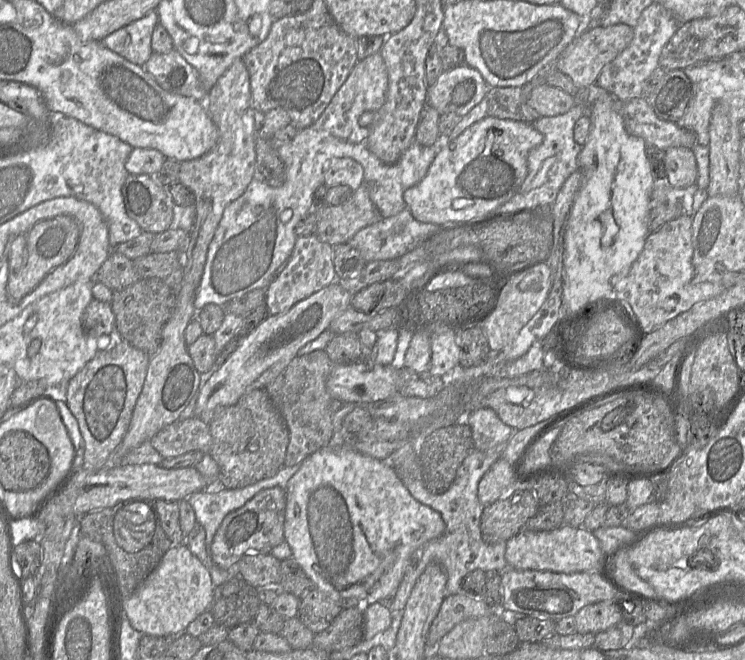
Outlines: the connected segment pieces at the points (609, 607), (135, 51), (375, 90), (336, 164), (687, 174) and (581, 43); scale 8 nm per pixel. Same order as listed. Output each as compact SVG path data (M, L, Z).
M603 601L584 606L574 616L576 632L597 634L624 621L617 601Z
M151 10L142 18L109 34L101 43L131 63L144 66L153 53L151 38L158 21L156 10Z
M380 52L359 60L313 125L350 143L365 141L369 135L369 127L361 126L359 119L363 113L374 113L382 107L388 92L388 81L387 67Z
M349 157L332 159L325 166L323 182L327 187L348 185L355 191L364 182L364 169L360 163Z
M669 147L663 152L663 159L667 184L678 189L696 184L697 162L692 149Z
M626 24L590 26L583 30L555 61L558 71L570 77L580 89L588 89L597 82L604 66L615 59L629 45L633 36L633 28Z

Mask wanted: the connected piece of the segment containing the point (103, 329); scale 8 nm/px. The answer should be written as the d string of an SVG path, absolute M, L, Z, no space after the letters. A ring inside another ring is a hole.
M93 298L82 315L81 325L88 336L110 334L116 327L116 319L110 303Z

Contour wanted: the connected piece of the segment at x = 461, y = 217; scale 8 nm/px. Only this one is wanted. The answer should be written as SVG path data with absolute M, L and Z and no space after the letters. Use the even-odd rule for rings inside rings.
M485 117L470 127L465 129L457 138L449 140L443 138L439 144L436 156L429 167L426 176L415 186L412 186L404 191L403 199L407 208L411 211L413 217L420 222L434 223L438 225L450 225L462 222L476 221L482 219L488 219L506 212L495 212L501 205L509 201L520 189L528 173L528 155L543 141L543 135L531 124L523 121L517 121L512 119L500 119L497 117Z

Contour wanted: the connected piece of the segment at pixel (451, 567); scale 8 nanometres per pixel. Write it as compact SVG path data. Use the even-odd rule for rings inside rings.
M501 443L486 451L474 448L459 466L451 486L441 494L434 494L424 486L421 480L421 471L420 478L413 478L413 474L410 474L409 477L402 477L401 481L404 486L418 502L441 514L446 529L440 537L427 542L413 553L396 593L387 602L391 611L405 609L414 585L430 563L442 565L447 572L445 597L464 592L461 587L463 578L476 569L486 572L505 571L509 568L505 558L506 542L488 544L482 538L480 523L485 506L478 498L478 484L481 478L501 458L506 443Z

